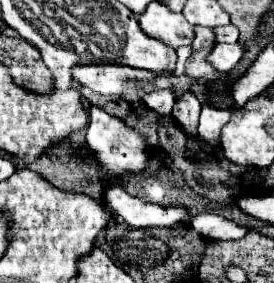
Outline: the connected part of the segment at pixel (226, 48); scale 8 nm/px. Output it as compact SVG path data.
M216 43L212 53L208 55L208 61L222 73L230 73L236 63L242 59L244 47L240 43Z

